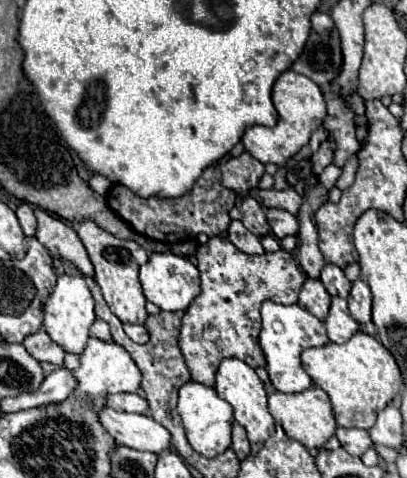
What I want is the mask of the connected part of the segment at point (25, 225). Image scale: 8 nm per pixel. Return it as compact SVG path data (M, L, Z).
M22 204L18 210L16 210L16 216L20 220L20 226L22 226L22 232L24 236L36 236L36 218L34 218L34 212L28 204Z

